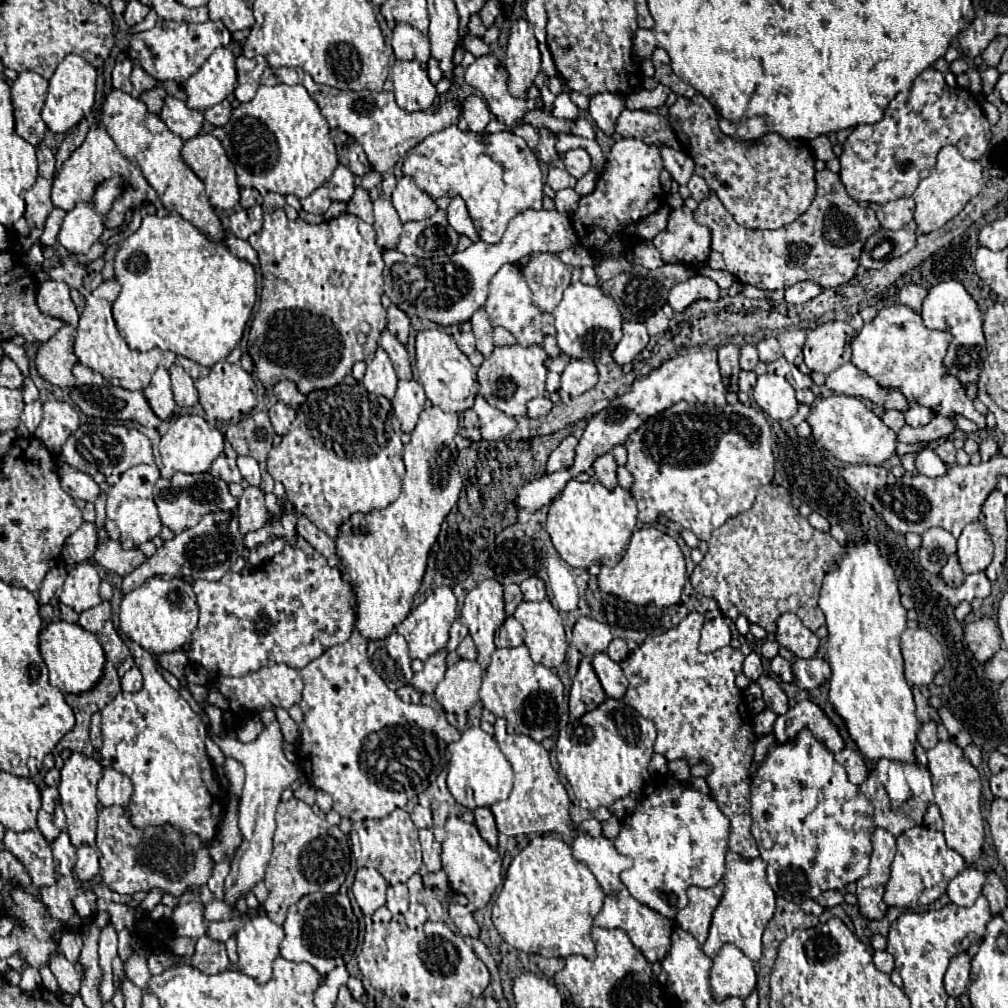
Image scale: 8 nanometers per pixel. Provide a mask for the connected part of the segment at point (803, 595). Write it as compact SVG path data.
M766 485L758 491L750 511L740 513L734 519L728 519L722 527L718 527L712 533L708 541L708 551L702 563L690 575L690 583L700 595L716 599L720 609L730 619L746 615L750 623L758 623L768 633L772 633L778 615L790 611L796 613L810 631L816 631L824 625L824 615L818 609L818 591L822 587L822 577L824 573L836 567L840 555L842 555L842 545L834 541L830 533L814 529L808 523L808 519L804 519L798 513L798 509L790 505L790 493L786 489L778 485Z

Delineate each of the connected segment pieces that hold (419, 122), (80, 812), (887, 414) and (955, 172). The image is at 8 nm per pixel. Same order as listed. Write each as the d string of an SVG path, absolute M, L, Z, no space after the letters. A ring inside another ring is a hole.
M268 67L262 77L260 83L262 85L278 85L280 81L286 83L286 75L282 73L292 73L292 83L300 83L308 89L310 97L318 103L322 115L328 119L330 127L336 127L348 135L352 135L356 141L362 143L366 157L370 161L372 171L386 175L388 169L392 169L412 147L416 147L422 139L426 139L432 133L442 131L444 127L448 127L450 123L458 121L458 107L456 101L446 101L442 103L436 111L404 111L398 107L398 103L394 101L394 93L372 93L372 91L338 91L334 87L328 85L318 85L312 81L312 77L296 67L280 67L280 69L272 69Z
M72 753L64 767L62 767L62 779L60 779L60 805L66 813L66 821L68 821L68 835L72 839L74 847L80 847L82 843L94 845L94 837L96 837L96 783L102 777L102 765L82 753Z
M894 409L884 411L882 421L884 421L892 431L898 431L898 429L904 427L904 413L902 413L902 411L894 411Z
M954 145L942 147L934 169L926 179L920 181L918 189L912 195L912 199L916 201L916 213L914 213L914 221L918 225L916 235L938 231L944 223L954 219L966 207L966 203L982 191L982 187L984 187L982 165L978 161L964 159Z

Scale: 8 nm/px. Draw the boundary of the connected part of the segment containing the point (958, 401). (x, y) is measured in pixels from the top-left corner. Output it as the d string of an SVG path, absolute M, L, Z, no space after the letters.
M892 305L878 311L878 315L870 323L864 323L862 331L852 339L852 363L860 371L868 373L880 387L902 391L912 405L924 405L936 415L950 419L962 415L984 429L984 415L974 409L958 379L954 379L954 375L946 375L944 357L950 339L952 335L948 331L928 329L922 323L920 313L910 311L910 307Z

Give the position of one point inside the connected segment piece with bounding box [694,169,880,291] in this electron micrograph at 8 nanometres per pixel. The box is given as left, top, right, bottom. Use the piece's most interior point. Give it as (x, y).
(823, 245)

